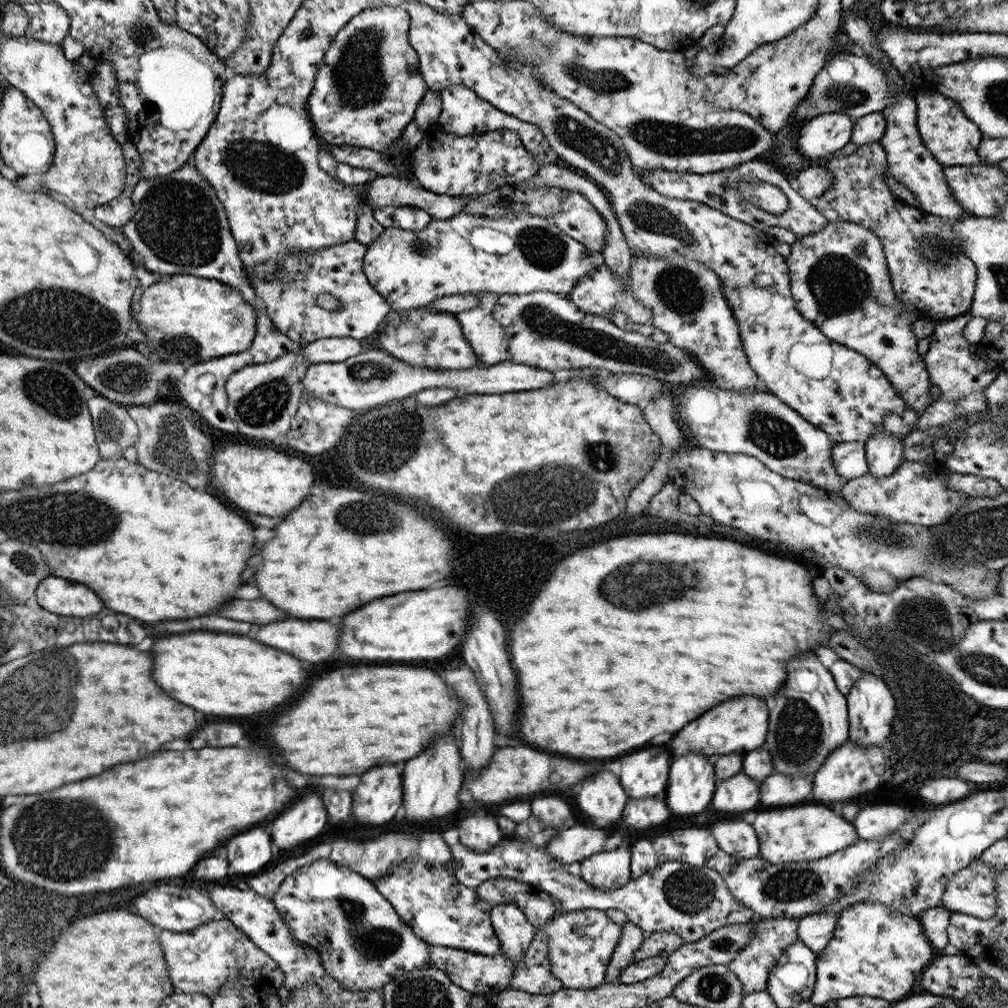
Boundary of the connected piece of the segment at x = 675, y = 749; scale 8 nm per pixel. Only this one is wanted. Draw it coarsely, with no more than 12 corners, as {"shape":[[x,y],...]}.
{"shape":[[722,702],[667,750],[744,756],[765,744],[769,702]]}

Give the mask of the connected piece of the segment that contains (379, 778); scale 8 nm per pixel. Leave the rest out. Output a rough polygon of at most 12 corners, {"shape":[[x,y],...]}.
{"shape":[[396,766],[372,768],[352,792],[360,824],[386,824],[403,803]]}

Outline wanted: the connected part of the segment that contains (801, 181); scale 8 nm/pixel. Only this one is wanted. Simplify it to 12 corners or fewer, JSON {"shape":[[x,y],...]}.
{"shape":[[824,162],[794,173],[797,191],[815,201],[833,185]]}

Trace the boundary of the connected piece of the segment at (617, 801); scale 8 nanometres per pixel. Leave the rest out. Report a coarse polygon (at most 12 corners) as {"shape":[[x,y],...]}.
{"shape":[[617,768],[586,779],[576,796],[593,826],[612,827],[629,801]]}

